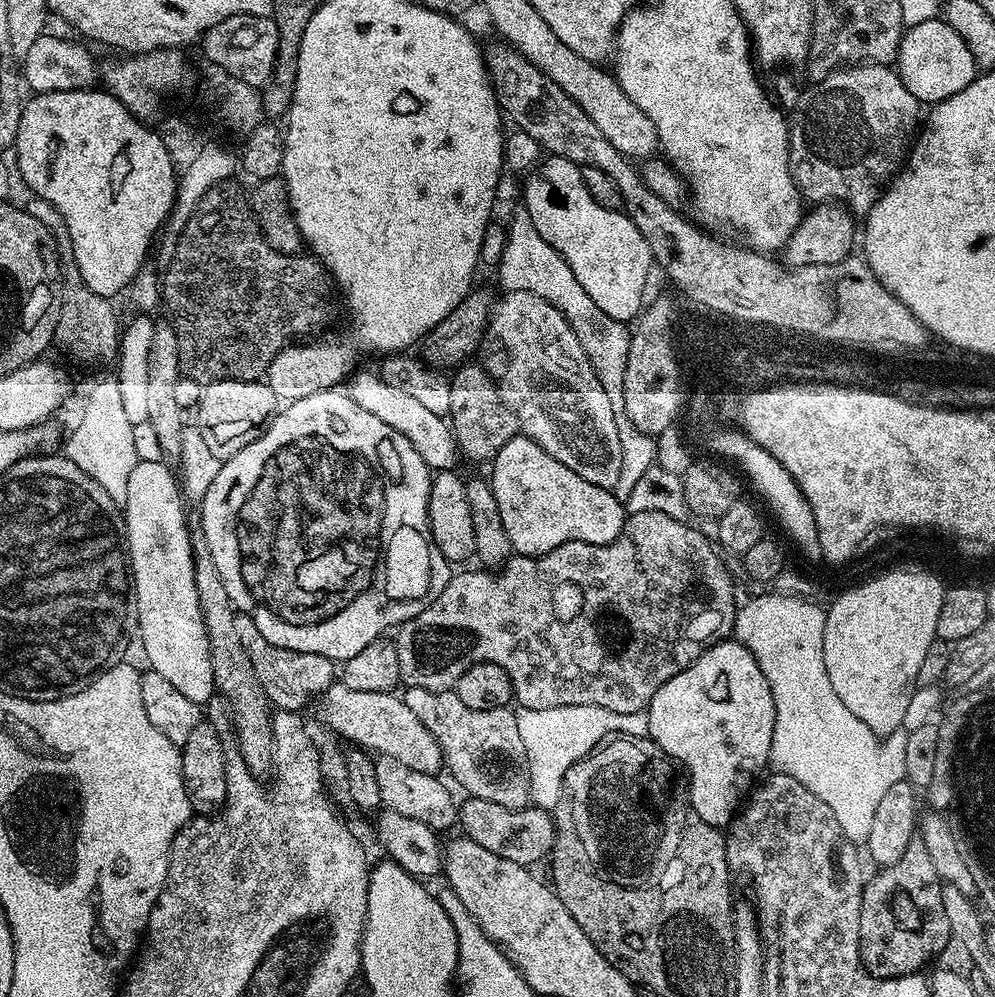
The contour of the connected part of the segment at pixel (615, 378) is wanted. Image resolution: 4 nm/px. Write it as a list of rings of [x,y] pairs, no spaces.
[[[523,206],[517,207],[508,224],[508,245],[500,256],[500,280],[508,284],[508,292],[533,292],[538,294],[538,298],[550,302],[578,334],[578,342],[582,342],[582,348],[586,350],[598,374],[598,382],[602,383],[602,388],[609,395],[614,422],[618,422],[618,438],[622,441],[622,474],[618,492],[621,497],[627,498],[642,474],[656,464],[656,440],[642,434],[642,430],[638,430],[638,426],[626,418],[626,361],[632,341],[629,325],[623,320],[610,318],[600,304],[588,297],[586,290],[582,290],[582,282],[574,278],[574,270],[570,270],[566,258],[562,258],[562,254],[558,254],[558,250],[554,250],[554,246],[550,246],[550,242],[546,242],[538,230],[534,230],[534,222],[530,222],[530,214]]]

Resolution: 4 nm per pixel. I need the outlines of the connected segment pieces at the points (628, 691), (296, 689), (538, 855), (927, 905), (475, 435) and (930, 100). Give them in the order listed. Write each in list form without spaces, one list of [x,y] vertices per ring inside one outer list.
[[[656,510],[649,512],[633,512],[627,517],[622,534],[618,538],[614,538],[614,542],[609,544],[591,544],[590,542],[566,542],[562,546],[558,546],[554,550],[550,550],[541,556],[522,556],[513,555],[507,564],[503,565],[502,571],[496,570],[479,570],[480,572],[459,572],[453,575],[448,581],[448,585],[442,590],[442,594],[438,594],[436,600],[431,601],[422,611],[412,620],[399,625],[398,631],[395,633],[396,649],[398,650],[398,666],[400,667],[400,684],[410,688],[421,688],[422,690],[430,690],[431,692],[451,692],[456,687],[458,678],[462,678],[462,674],[466,674],[466,670],[470,670],[470,666],[475,664],[497,664],[506,670],[506,674],[512,680],[512,691],[514,700],[520,708],[529,708],[530,710],[550,710],[554,706],[602,706],[606,710],[614,710],[618,714],[634,714],[647,709],[648,703],[654,698],[654,694],[658,694],[658,690],[662,686],[666,686],[666,682],[670,682],[670,678],[674,678],[674,674],[678,674],[682,670],[686,670],[706,649],[714,644],[719,644],[721,640],[729,639],[733,635],[736,626],[736,609],[738,607],[738,599],[736,600],[736,588],[732,585],[732,576],[728,573],[728,568],[724,565],[725,557],[718,551],[717,545],[711,539],[707,540],[702,533],[690,525],[684,524],[683,519],[671,516],[670,514],[658,514]]]
[[[238,614],[234,618],[234,627],[242,641],[242,647],[254,665],[254,674],[258,674],[258,682],[262,682],[262,690],[266,690],[269,701],[277,709],[286,712],[300,712],[308,703],[324,695],[331,684],[337,683],[338,668],[333,660],[322,654],[286,650],[282,646],[274,646],[262,638],[258,626],[248,616]]]
[[[468,796],[458,804],[458,828],[469,840],[478,846],[525,866],[536,866],[539,860],[547,861],[556,841],[556,822],[551,811],[535,806],[526,808],[507,808],[498,802],[486,802],[486,798]]]
[[[915,835],[906,846],[906,854],[898,858],[888,868],[880,868],[877,876],[867,881],[862,894],[860,911],[860,962],[865,973],[876,976],[877,981],[889,980],[895,976],[911,976],[921,971],[920,967],[936,958],[948,944],[951,928],[947,922],[945,907],[942,906],[944,884],[938,870],[934,870],[934,861],[922,842],[920,835]]]
[[[465,362],[455,369],[450,376],[452,389],[450,390],[450,410],[448,416],[452,425],[452,432],[456,436],[456,446],[472,460],[491,462],[496,455],[520,432],[518,418],[506,406],[500,397],[500,390],[496,381],[488,375],[487,370],[476,362]]]
[[[944,18],[911,25],[900,40],[894,64],[906,90],[910,90],[910,94],[924,106],[935,106],[954,98],[954,94],[973,84],[978,75],[974,54],[970,54],[966,42],[962,42]]]

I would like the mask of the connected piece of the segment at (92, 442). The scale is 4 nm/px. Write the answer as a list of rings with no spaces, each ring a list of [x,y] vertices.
[[[115,378],[100,380],[92,388],[88,396],[88,413],[80,420],[80,425],[72,432],[72,452],[70,458],[78,470],[82,470],[115,504],[126,502],[126,486],[130,483],[130,470],[134,470],[137,456],[134,450],[133,424],[126,419],[122,407],[122,394],[118,390]]]

